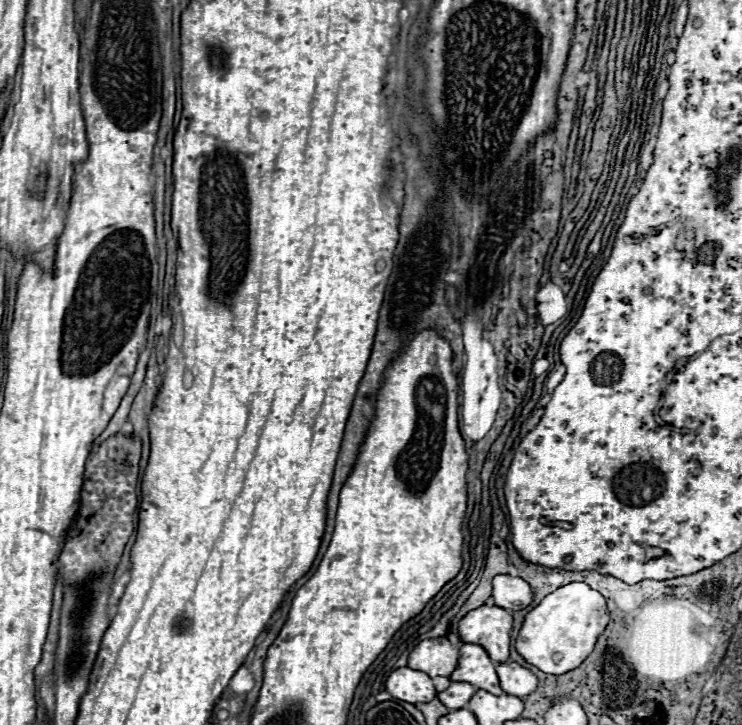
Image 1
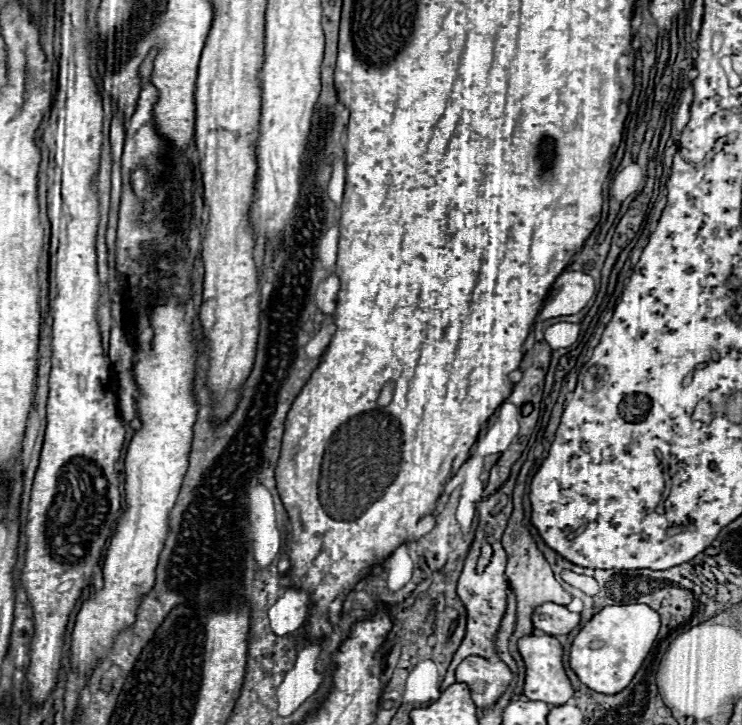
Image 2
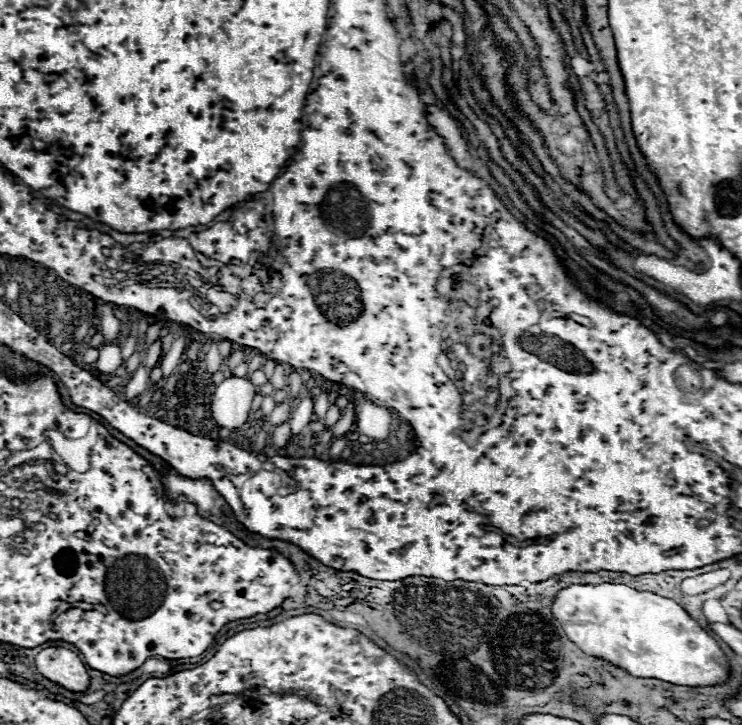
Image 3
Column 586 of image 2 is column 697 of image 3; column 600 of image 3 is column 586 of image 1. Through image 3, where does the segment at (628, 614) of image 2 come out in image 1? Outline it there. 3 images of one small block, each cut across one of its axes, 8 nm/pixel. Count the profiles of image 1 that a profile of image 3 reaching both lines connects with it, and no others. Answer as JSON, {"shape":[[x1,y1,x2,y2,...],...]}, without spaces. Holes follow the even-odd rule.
{"shape":[[570,582,550,592,532,612,526,614,516,638,516,650,526,662,546,674,566,674,590,656,608,620,606,598,592,590,586,582]]}

